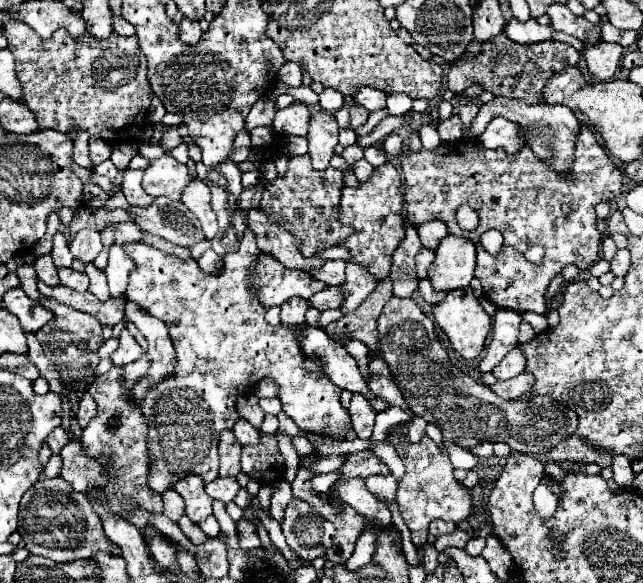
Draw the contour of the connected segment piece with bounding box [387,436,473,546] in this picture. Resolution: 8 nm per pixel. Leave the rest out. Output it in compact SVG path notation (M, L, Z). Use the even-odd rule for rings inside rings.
M395 436L387 440L395 446L395 450L399 452L405 464L405 476L399 480L399 488L397 488L397 504L399 504L405 524L411 530L411 538L415 546L421 546L427 542L427 534L429 534L427 528L431 520L443 518L443 520L451 520L459 524L473 516L471 490L455 480L453 468L451 468L451 462L445 450L439 450L439 446L427 436L423 436L423 440L417 444L399 440Z

